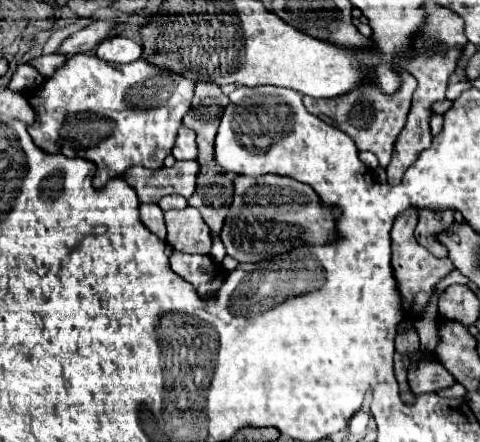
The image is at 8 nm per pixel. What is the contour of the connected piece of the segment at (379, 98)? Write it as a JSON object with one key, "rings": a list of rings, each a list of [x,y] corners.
{"rings":[[[400,72],[400,76],[402,76],[402,86],[392,96],[384,96],[374,84],[362,84],[362,86],[358,86],[358,90],[352,90],[344,98],[328,98],[328,100],[304,98],[304,106],[310,114],[322,118],[324,122],[328,122],[328,124],[334,122],[336,128],[346,132],[356,142],[358,150],[372,152],[378,158],[380,166],[386,168],[392,158],[394,142],[404,128],[406,114],[408,114],[410,102],[412,102],[412,94],[416,90],[416,80],[408,72]]]}

